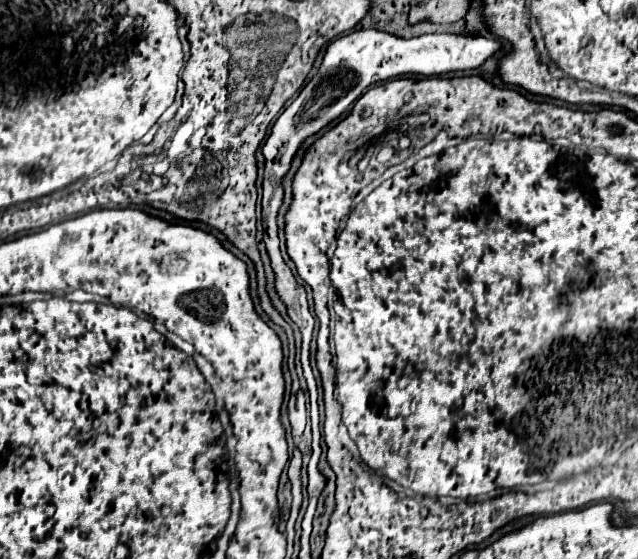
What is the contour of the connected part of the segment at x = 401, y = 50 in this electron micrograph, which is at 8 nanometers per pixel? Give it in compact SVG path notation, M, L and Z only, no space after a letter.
M356 30L344 36L338 36L332 40L324 52L320 70L308 80L308 84L302 88L302 92L296 96L296 100L278 116L278 120L272 126L272 132L268 140L262 146L264 154L264 176L262 176L262 226L264 226L264 244L266 252L270 256L270 266L274 270L274 288L280 300L286 304L290 320L300 328L302 332L302 370L310 392L310 410L318 408L316 398L316 380L310 368L310 338L314 328L314 318L308 310L306 302L306 290L300 282L296 282L292 270L286 266L286 262L280 256L280 240L278 240L278 210L282 206L284 198L284 186L282 180L288 174L292 160L296 152L300 150L302 142L314 134L318 134L324 126L328 126L332 120L342 116L348 106L358 100L366 88L370 88L376 82L384 82L388 78L396 78L400 74L424 74L424 76L440 76L456 70L472 70L478 68L484 60L490 56L496 56L500 52L500 44L492 38L484 36L462 36L462 34L424 34L412 40L404 40L398 36L392 36L388 32L380 30Z

